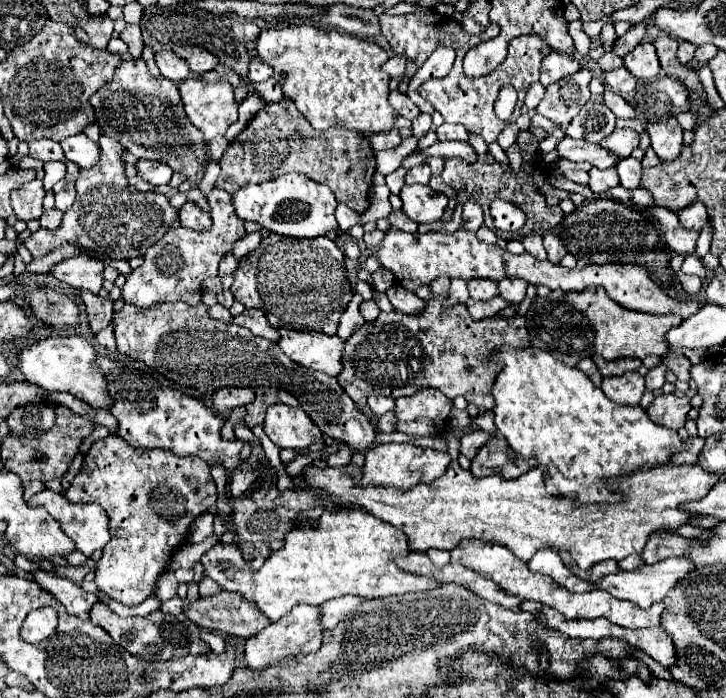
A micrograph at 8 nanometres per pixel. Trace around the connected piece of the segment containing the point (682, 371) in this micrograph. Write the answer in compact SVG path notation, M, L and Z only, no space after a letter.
M668 355L668 357L662 359L662 363L664 363L664 361L666 361L668 367L672 367L674 375L676 375L680 381L690 381L690 379L692 379L692 377L690 377L690 367L692 367L692 363L688 361L688 357L684 357L684 355L682 355L682 357L680 357L680 355L678 355L678 357L676 357L676 355L670 357L670 355Z

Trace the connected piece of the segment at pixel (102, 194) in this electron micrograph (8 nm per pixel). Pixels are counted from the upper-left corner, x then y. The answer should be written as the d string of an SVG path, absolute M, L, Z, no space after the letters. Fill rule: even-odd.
M102 135L100 141L102 159L88 171L80 171L76 181L76 201L64 213L62 225L48 233L48 229L38 229L32 233L24 245L34 259L48 255L48 245L58 247L60 243L74 243L80 249L92 253L98 259L132 259L142 257L150 245L164 237L164 233L172 227L180 227L178 209L174 209L168 197L154 191L138 191L130 187L122 155L126 149L108 135Z

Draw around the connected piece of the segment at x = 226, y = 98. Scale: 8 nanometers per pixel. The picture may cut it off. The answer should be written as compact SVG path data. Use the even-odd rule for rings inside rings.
M190 77L184 79L178 89L186 117L202 131L204 141L224 135L226 129L238 121L238 105L230 83L204 83Z

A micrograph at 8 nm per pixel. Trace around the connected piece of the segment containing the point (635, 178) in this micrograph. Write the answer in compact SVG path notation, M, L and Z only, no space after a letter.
M634 157L622 159L618 163L618 175L620 175L620 185L626 189L636 189L640 185L640 161Z

